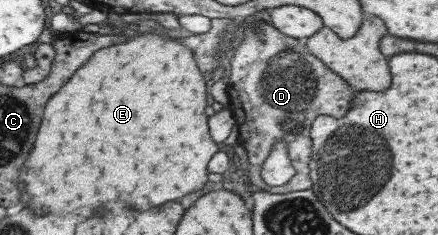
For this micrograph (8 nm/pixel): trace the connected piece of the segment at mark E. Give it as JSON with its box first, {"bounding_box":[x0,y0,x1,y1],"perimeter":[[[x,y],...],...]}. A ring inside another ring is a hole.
{"bounding_box":[21,29,219,213],"perimeter":[[[155,29],[150,33],[138,35],[130,38],[127,43],[121,45],[113,45],[105,49],[101,49],[93,55],[91,59],[80,70],[77,70],[73,77],[59,90],[56,95],[48,102],[45,119],[43,125],[40,126],[39,137],[37,143],[29,155],[29,159],[25,161],[25,171],[21,171],[23,181],[23,195],[27,191],[27,195],[31,195],[31,203],[29,209],[49,209],[53,213],[71,213],[83,207],[105,207],[111,201],[127,201],[133,209],[153,209],[159,207],[167,201],[177,201],[183,199],[185,195],[191,195],[199,189],[203,189],[209,181],[208,166],[213,160],[216,153],[219,153],[219,144],[211,137],[209,133],[209,115],[207,111],[207,74],[201,71],[200,64],[197,63],[195,53],[191,47],[187,47],[181,39],[173,39],[163,33],[163,29]]]}

